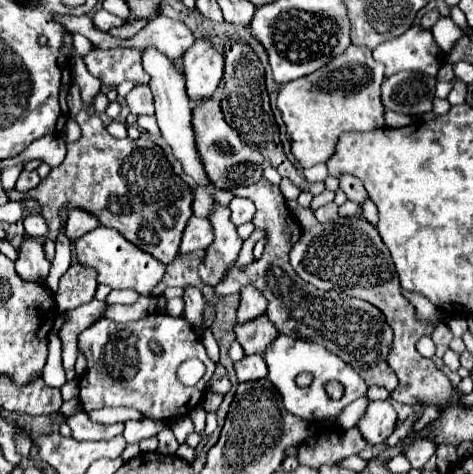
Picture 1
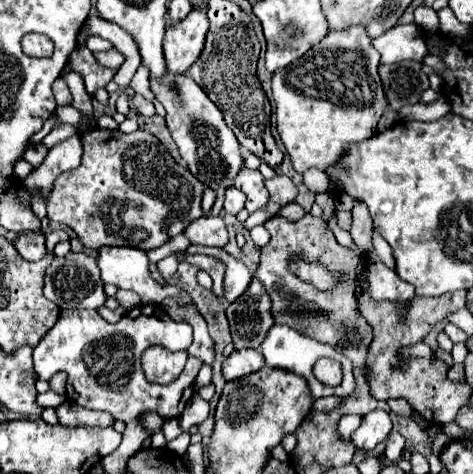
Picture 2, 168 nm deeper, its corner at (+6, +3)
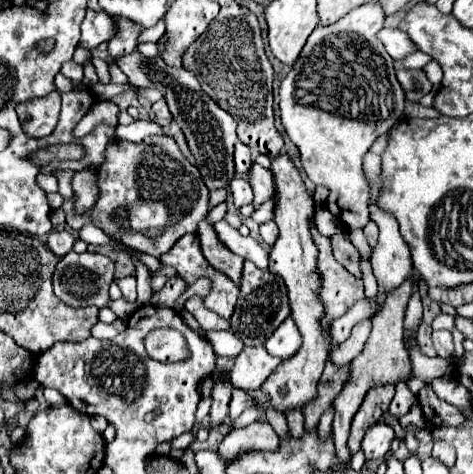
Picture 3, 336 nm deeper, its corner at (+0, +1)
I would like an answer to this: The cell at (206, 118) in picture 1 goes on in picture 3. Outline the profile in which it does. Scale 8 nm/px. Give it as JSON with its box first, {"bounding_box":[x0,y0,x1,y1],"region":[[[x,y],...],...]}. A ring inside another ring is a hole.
{"bounding_box":[116,51,238,191],"region":[[[140,51],[126,55],[126,59],[116,59],[116,63],[126,73],[132,85],[148,87],[148,89],[156,85],[156,89],[164,95],[164,101],[168,103],[174,121],[178,123],[178,127],[182,129],[188,141],[188,147],[196,159],[196,165],[200,169],[206,187],[210,191],[228,187],[228,183],[236,177],[236,167],[234,167],[234,143],[238,139],[236,121],[200,89],[194,71],[186,71],[184,67],[168,67],[160,57],[148,61],[146,57],[142,57]]]}

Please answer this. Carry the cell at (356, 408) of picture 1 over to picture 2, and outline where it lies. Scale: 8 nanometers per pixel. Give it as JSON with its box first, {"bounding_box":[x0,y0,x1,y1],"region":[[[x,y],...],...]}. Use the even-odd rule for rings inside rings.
{"bounding_box":[338,415,362,441],"region":[[[344,415],[338,423],[338,433],[344,437],[344,441],[350,441],[352,433],[358,429],[362,417],[360,415]]]}

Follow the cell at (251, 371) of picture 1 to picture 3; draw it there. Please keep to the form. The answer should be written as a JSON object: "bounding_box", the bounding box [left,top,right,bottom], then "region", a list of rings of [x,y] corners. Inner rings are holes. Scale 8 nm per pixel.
{"bounding_box":[230,345,282,389],"region":[[[264,345],[244,347],[240,355],[234,359],[234,367],[230,371],[230,381],[238,389],[258,389],[262,381],[280,365],[282,359],[272,357]]]}

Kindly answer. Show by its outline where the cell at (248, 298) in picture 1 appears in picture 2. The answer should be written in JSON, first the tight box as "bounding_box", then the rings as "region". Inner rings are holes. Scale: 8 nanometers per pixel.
{"bounding_box":[175,245,250,303],"region":[[[190,245],[185,251],[177,251],[175,253],[179,262],[186,260],[188,255],[204,254],[210,257],[220,259],[226,265],[226,279],[224,279],[224,291],[226,291],[226,301],[232,303],[234,299],[238,299],[246,287],[250,285],[250,271],[244,263],[240,263],[238,259],[230,257],[224,249],[216,249],[216,247],[202,247],[202,245]]]}

